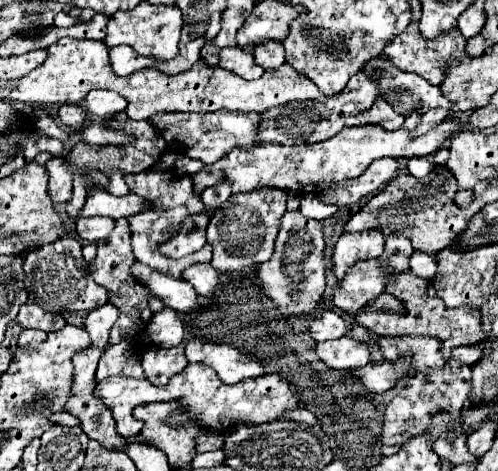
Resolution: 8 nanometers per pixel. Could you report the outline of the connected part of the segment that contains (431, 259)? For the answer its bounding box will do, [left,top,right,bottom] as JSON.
[411,255,437,281]

